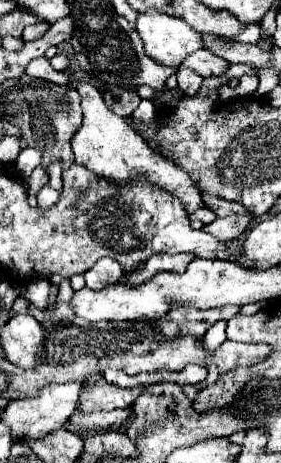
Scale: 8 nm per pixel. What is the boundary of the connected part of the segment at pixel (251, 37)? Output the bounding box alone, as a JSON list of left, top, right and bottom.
[225,24,260,45]

